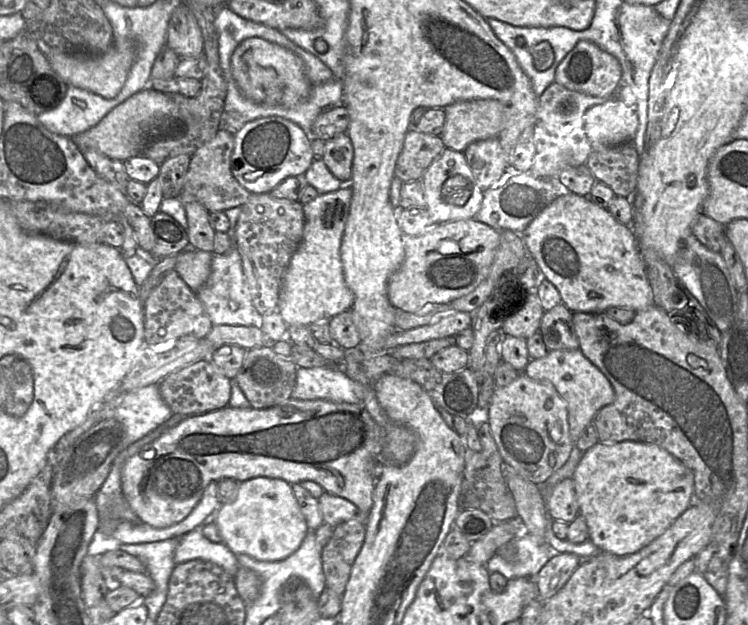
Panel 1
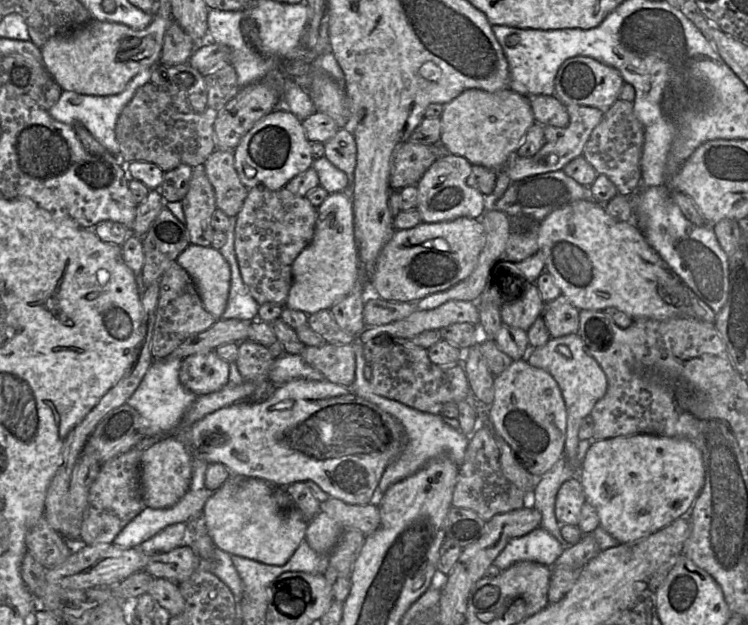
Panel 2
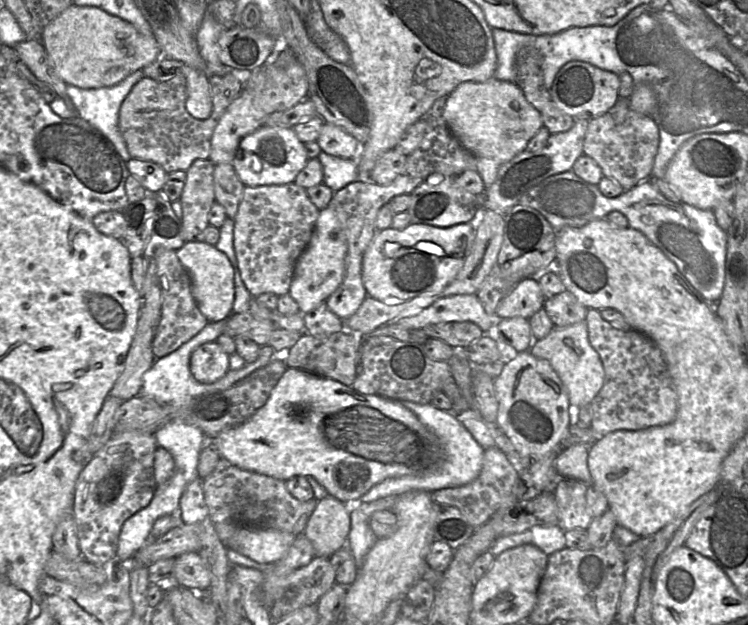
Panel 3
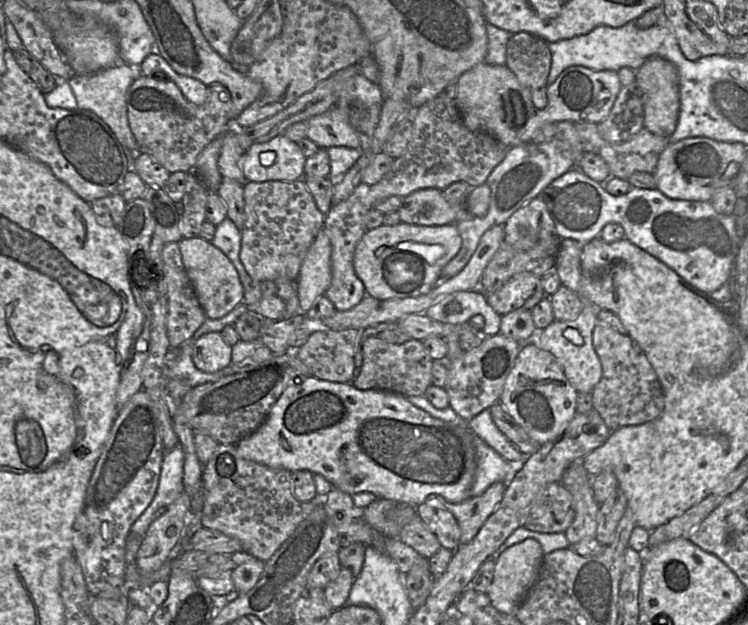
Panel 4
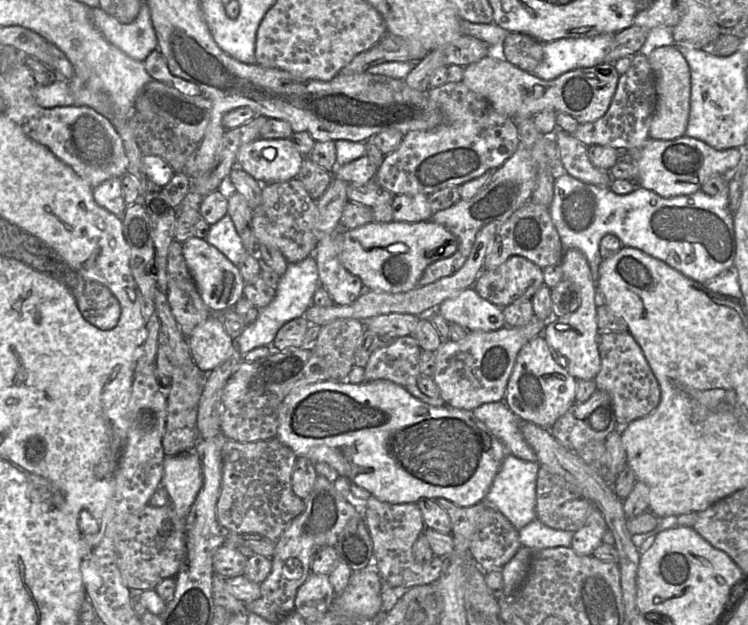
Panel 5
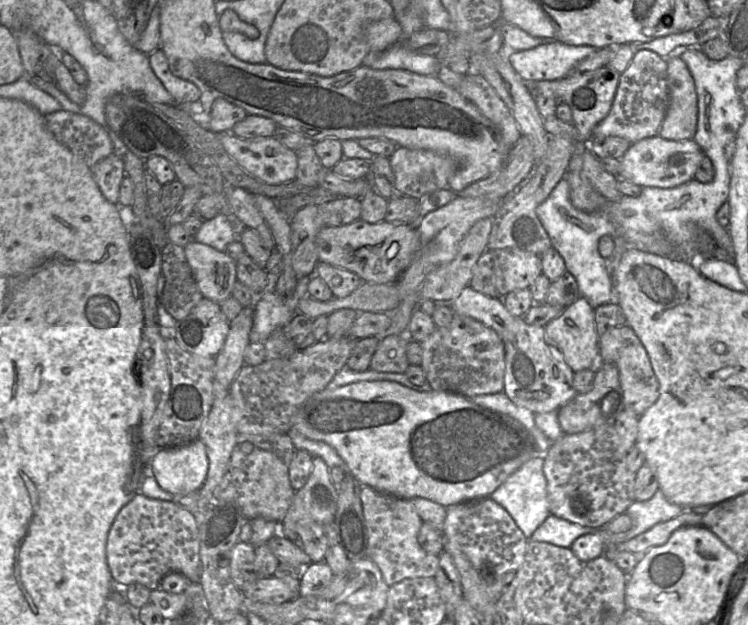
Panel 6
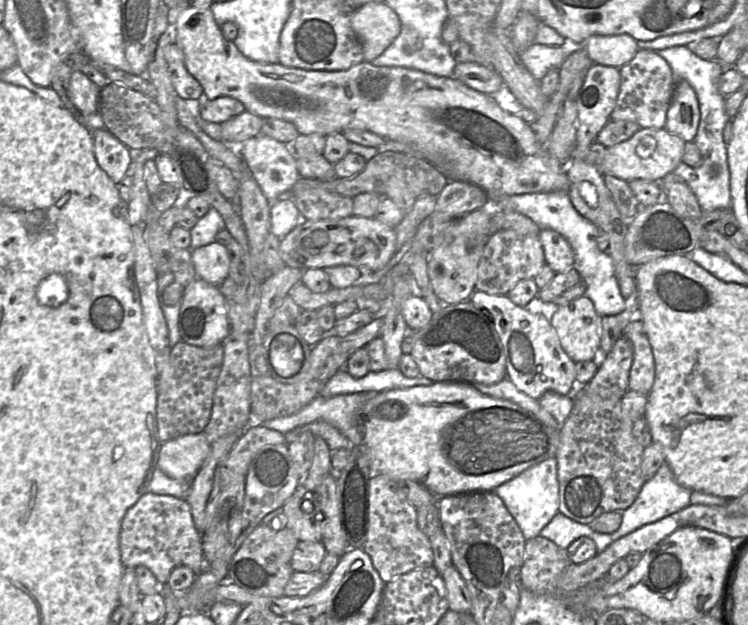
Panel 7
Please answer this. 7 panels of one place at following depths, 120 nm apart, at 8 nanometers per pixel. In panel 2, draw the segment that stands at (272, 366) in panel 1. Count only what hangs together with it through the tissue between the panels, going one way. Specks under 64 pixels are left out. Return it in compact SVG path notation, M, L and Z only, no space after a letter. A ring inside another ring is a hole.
M245 340L238 343L236 364L243 381L261 384L269 381L269 373L275 358L261 344Z

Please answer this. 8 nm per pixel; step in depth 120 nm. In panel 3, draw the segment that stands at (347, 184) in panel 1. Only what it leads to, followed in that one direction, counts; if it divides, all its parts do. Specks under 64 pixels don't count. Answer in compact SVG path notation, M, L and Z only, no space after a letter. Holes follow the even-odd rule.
M324 122L316 142L323 152L345 159L356 157L361 148L356 138L327 122Z

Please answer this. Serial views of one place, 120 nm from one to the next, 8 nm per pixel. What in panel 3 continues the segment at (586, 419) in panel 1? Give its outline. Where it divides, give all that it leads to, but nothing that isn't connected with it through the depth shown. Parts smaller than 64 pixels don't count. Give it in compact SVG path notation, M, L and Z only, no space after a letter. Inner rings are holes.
M584 320L566 327L554 326L552 331L546 337L540 340L533 340L532 347L529 350L535 357L549 361L558 374L567 390L570 405L573 408L572 417L574 420L574 410L582 406L590 405L595 396L601 390L605 381L605 372L602 361L588 339L586 321ZM573 444L561 450L555 460L555 469L559 476L582 481L588 486L591 485L588 453L589 448L582 444Z

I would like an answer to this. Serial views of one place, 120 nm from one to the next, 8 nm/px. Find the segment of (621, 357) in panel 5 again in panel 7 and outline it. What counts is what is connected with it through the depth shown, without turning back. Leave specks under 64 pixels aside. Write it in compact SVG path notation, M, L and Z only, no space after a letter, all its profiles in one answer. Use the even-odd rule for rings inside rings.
M635 317L624 328L622 336L629 339L633 345L633 362L629 372L628 390L648 395L654 384L655 364L642 321Z

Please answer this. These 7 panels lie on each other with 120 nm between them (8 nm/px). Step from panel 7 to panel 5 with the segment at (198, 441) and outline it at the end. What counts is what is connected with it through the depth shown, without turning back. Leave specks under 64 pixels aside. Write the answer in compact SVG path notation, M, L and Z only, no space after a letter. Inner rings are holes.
M194 450L175 456L165 457L161 487L168 494L168 498L171 501L171 507L178 516L186 518L189 509L202 486L202 482L201 462Z

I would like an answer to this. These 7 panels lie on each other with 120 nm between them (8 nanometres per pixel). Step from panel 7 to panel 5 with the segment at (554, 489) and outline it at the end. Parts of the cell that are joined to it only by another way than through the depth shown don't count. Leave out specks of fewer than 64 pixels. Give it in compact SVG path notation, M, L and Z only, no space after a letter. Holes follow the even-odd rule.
M508 454L486 495L487 504L501 512L519 531L536 519L536 485L538 462L528 462Z

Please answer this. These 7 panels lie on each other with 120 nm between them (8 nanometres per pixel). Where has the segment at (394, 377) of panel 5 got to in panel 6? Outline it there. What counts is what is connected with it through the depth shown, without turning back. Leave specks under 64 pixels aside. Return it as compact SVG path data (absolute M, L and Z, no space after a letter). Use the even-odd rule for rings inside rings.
M383 335L371 358L369 369L377 372L405 373L409 366L406 346L408 335Z

